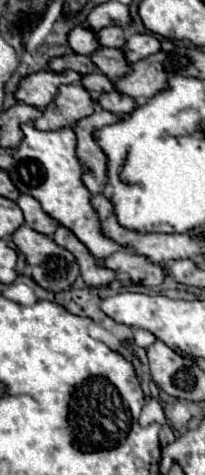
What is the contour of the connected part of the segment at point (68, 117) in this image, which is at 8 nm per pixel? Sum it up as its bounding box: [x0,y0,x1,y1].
[33,85,93,129]

